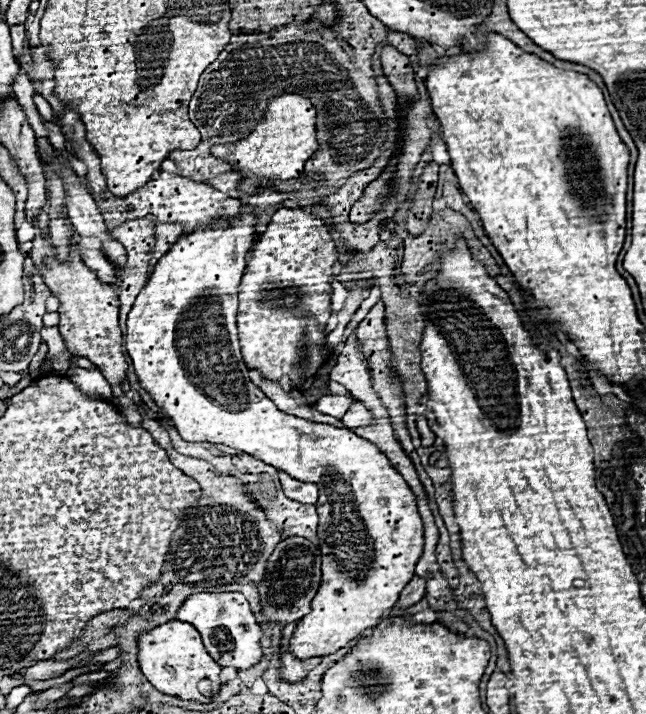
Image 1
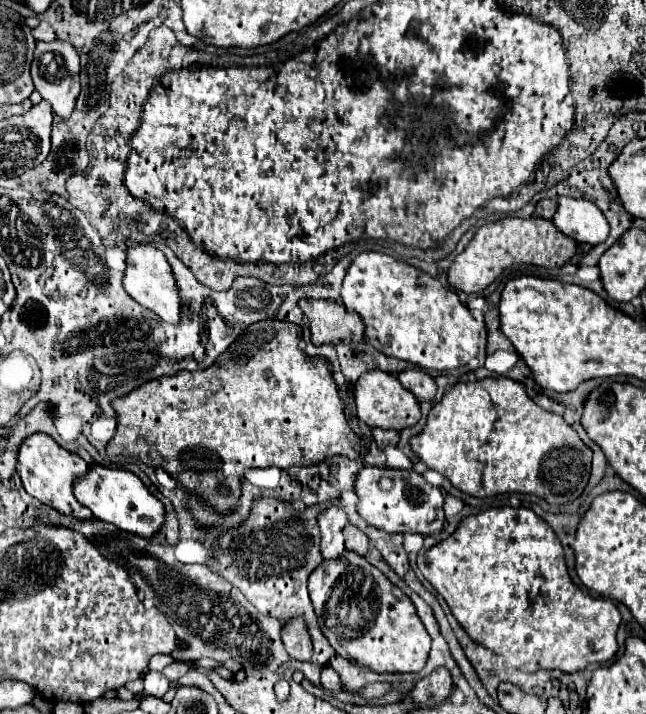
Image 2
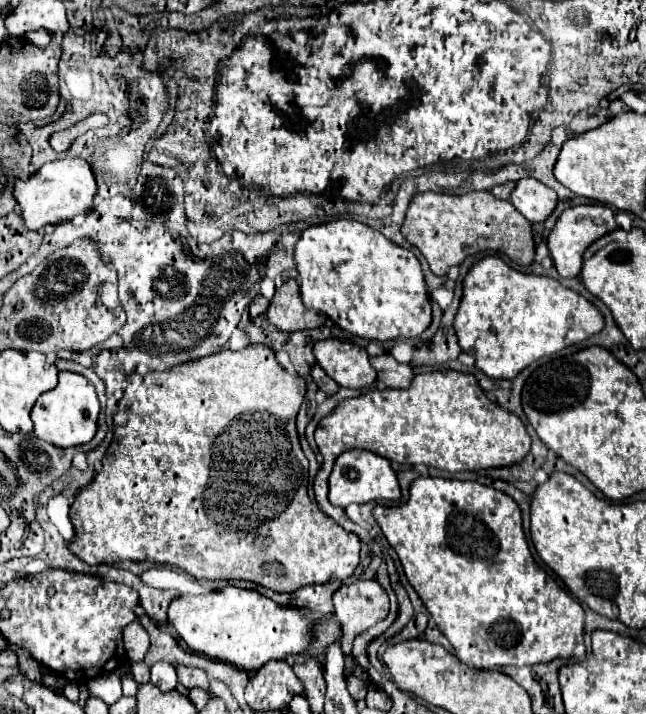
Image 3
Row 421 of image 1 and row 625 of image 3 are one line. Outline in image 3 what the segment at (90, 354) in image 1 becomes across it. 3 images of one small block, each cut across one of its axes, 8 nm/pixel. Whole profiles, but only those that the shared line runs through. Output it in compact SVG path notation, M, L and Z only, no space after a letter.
M138 620L130 622L124 628L124 648L130 660L142 660L144 654L150 648L150 640L148 640L148 632L142 628L142 624Z

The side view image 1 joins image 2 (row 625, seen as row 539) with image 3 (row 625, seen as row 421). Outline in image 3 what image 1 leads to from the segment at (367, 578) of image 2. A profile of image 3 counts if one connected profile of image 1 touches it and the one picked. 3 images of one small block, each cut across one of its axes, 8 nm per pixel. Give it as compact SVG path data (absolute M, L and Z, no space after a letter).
M230 584L208 594L174 598L168 606L168 624L174 626L192 652L248 672L270 660L282 660L286 654L298 654L310 644L310 618L300 608L282 608L258 592Z

